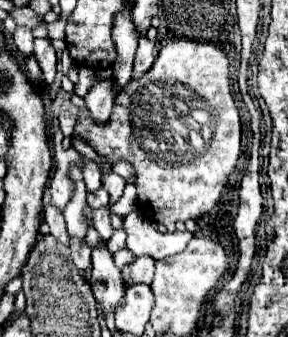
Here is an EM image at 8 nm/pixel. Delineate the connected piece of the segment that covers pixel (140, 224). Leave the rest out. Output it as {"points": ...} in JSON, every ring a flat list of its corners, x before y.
{"points":[[134,210,124,218,124,230,128,234,126,248,130,248,134,256,148,254,154,260,182,252,186,242,194,236,192,232,158,232,150,218,146,218,140,210]]}

